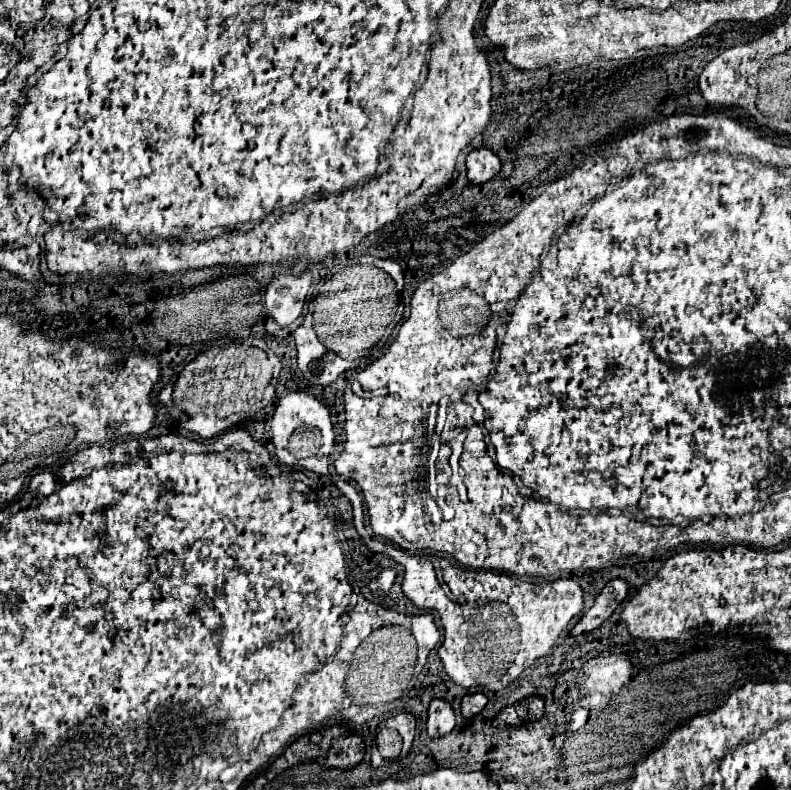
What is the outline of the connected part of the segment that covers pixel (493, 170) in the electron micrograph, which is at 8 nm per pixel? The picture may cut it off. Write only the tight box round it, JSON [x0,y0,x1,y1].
[466,145,500,185]

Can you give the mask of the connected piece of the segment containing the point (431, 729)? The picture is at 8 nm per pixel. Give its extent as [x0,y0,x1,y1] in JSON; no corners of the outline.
[428,699,454,737]

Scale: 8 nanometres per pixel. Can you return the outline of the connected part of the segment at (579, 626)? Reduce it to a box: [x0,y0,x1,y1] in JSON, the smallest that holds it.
[570,579,628,635]

